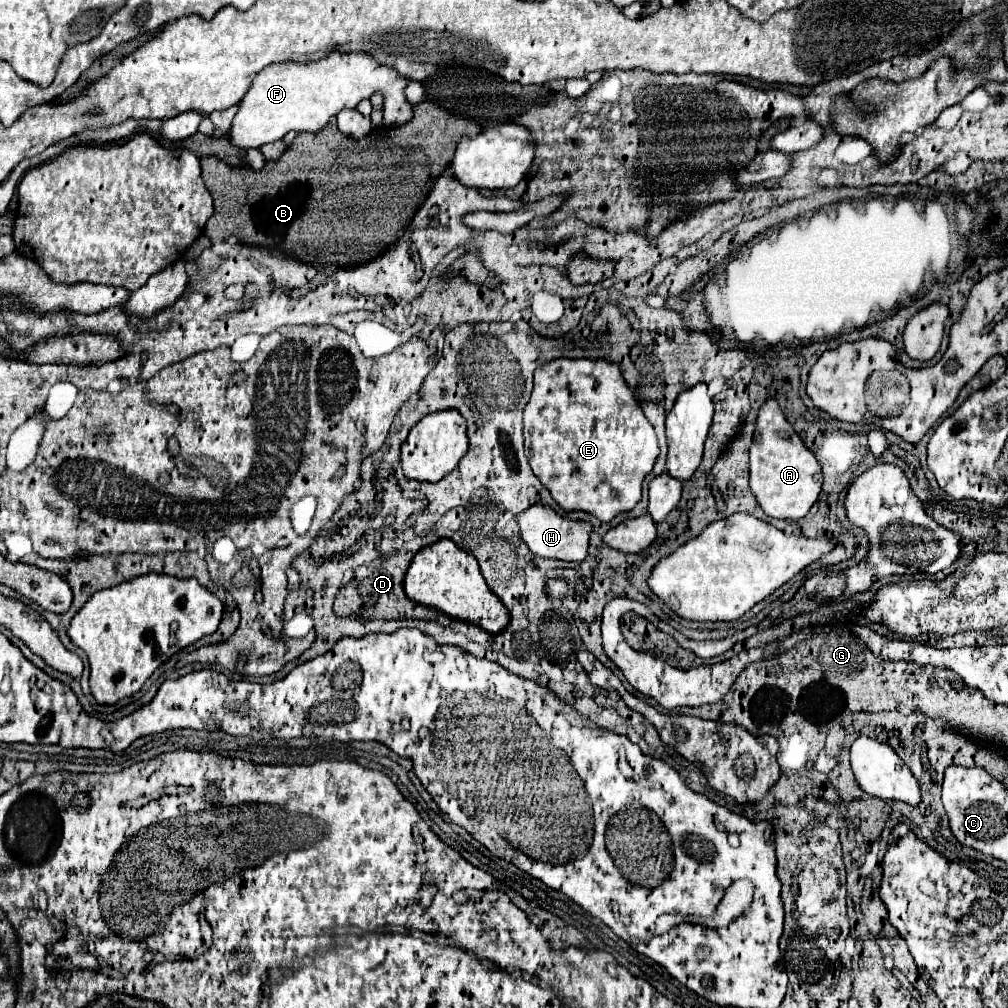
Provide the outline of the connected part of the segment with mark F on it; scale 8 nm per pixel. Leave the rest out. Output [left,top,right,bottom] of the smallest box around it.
[228,52,412,150]

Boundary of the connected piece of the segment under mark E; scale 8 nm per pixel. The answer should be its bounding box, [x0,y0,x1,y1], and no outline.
[524,358,658,522]

